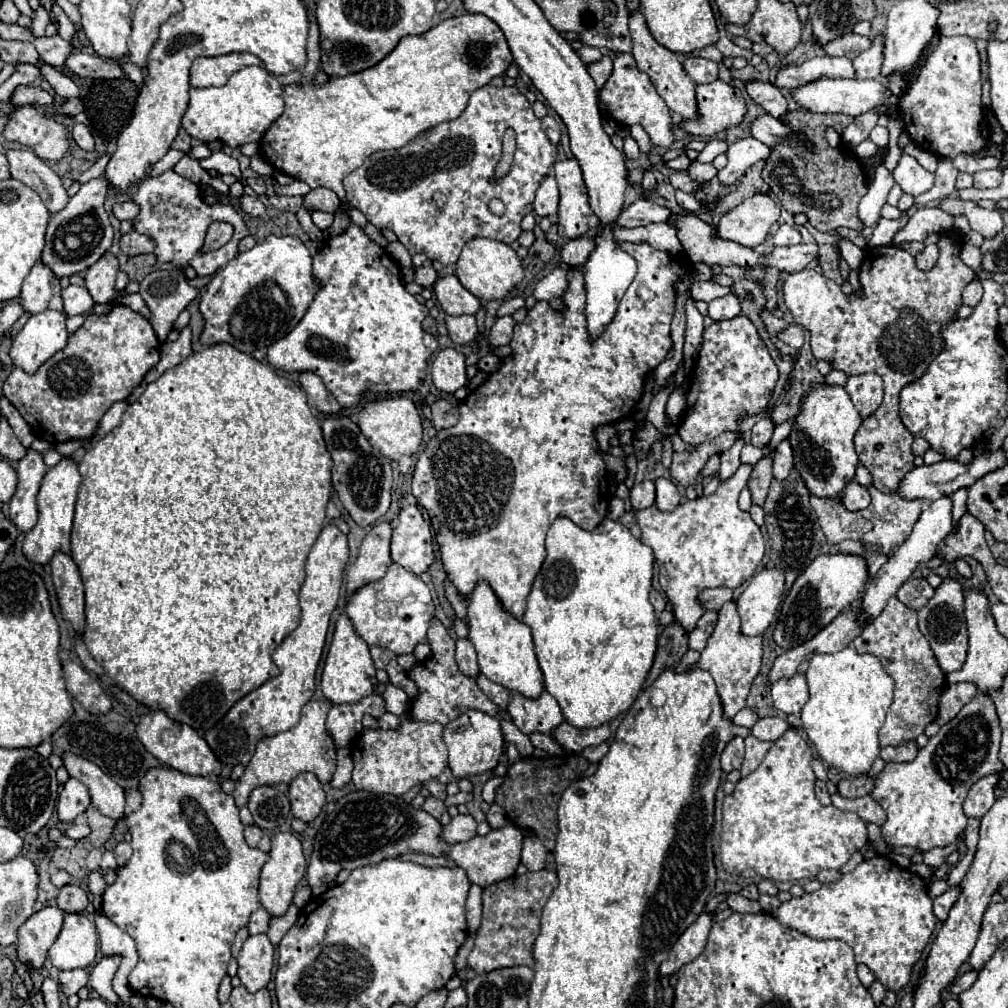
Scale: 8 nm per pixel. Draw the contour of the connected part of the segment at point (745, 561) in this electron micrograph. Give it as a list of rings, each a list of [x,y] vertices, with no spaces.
[[[742,463],[738,471],[720,483],[708,497],[696,497],[678,505],[674,511],[664,513],[656,507],[634,511],[642,529],[640,541],[654,551],[658,563],[658,579],[672,603],[676,621],[690,633],[696,629],[704,607],[698,603],[700,591],[708,588],[736,589],[750,579],[764,557],[764,541],[758,525],[750,513],[738,509],[738,495],[744,489],[754,465]]]

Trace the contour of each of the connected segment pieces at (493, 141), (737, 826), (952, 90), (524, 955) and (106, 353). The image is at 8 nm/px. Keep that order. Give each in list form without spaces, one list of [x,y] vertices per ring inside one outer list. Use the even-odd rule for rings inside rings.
[[[486,85],[472,93],[468,107],[458,119],[440,123],[418,133],[408,145],[400,149],[372,153],[356,171],[344,177],[344,189],[350,205],[360,209],[366,215],[366,219],[378,229],[394,231],[398,241],[410,251],[410,255],[424,253],[430,259],[440,261],[442,265],[452,265],[458,261],[464,243],[472,237],[488,237],[508,245],[518,239],[518,235],[522,233],[520,221],[526,213],[532,211],[534,193],[540,185],[540,179],[544,179],[550,173],[556,153],[558,149],[542,131],[540,119],[534,115],[532,105],[526,101],[524,95],[518,93],[516,87],[496,89],[492,85]],[[508,127],[516,131],[518,147],[514,153],[514,163],[510,173],[502,181],[490,183],[490,177],[502,153],[502,135]],[[492,197],[502,199],[502,203],[506,205],[502,217],[490,213],[488,201]]]
[[[788,729],[772,743],[762,765],[724,799],[722,863],[728,873],[754,869],[770,881],[802,881],[822,869],[840,869],[868,841],[866,823],[856,813],[824,807],[814,795],[810,743]]]
[[[966,35],[940,37],[936,49],[922,63],[918,77],[900,97],[900,115],[906,133],[926,151],[938,157],[954,159],[960,153],[974,155],[988,143],[988,127],[984,125],[980,105],[980,55],[976,43]]]
[[[542,869],[542,871],[528,871],[524,875],[514,875],[504,881],[498,881],[482,891],[482,925],[474,939],[474,949],[468,955],[468,967],[476,973],[490,973],[494,969],[526,965],[534,967],[532,945],[540,933],[540,915],[542,907],[552,895],[558,885],[556,873]]]
[[[116,305],[108,315],[90,315],[84,325],[68,337],[68,345],[56,355],[52,355],[34,375],[22,369],[12,369],[4,381],[4,397],[18,409],[24,421],[32,427],[32,433],[48,443],[66,443],[72,439],[88,439],[100,427],[102,415],[116,401],[124,401],[134,387],[138,387],[144,375],[160,359],[160,341],[150,325],[150,321],[132,311],[126,305]]]

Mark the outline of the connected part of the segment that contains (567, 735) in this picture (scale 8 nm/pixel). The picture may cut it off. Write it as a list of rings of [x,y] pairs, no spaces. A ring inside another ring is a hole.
[[[562,721],[552,731],[552,739],[558,741],[562,745],[562,749],[568,753],[580,753],[586,747],[600,745],[600,743],[608,741],[608,737],[610,737],[608,725],[602,725],[596,729],[578,729],[578,727],[572,727],[566,721]]]

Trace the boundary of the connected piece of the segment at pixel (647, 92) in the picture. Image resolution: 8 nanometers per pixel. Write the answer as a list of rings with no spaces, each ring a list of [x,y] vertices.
[[[622,53],[614,59],[614,71],[612,71],[610,79],[606,81],[604,89],[600,91],[600,99],[602,99],[602,111],[610,113],[620,125],[640,123],[646,129],[646,133],[650,135],[654,145],[664,147],[664,149],[668,149],[672,145],[674,135],[670,131],[670,125],[672,125],[670,111],[664,105],[664,101],[660,99],[660,95],[656,93],[656,89],[652,87],[648,75],[638,71],[636,61],[630,53]]]

